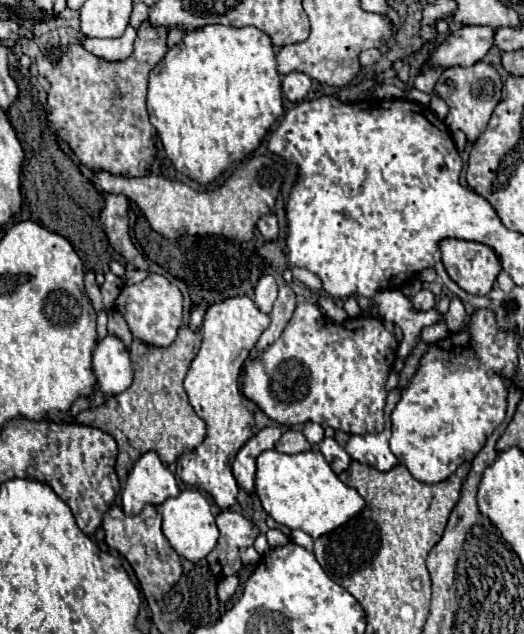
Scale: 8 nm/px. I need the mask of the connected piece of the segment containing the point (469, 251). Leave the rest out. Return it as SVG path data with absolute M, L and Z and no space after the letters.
M444 238L440 240L440 252L448 276L468 294L488 294L502 270L494 250L478 242Z

